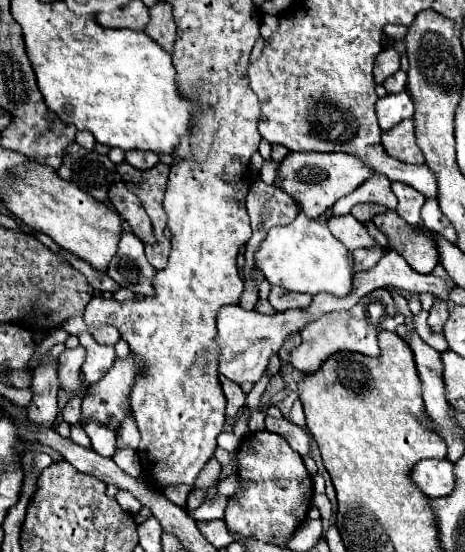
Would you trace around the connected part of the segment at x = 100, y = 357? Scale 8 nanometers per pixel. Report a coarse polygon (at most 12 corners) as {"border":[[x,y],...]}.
{"border":[[88,333],[84,381],[98,383],[116,361],[114,345],[100,345]]}

